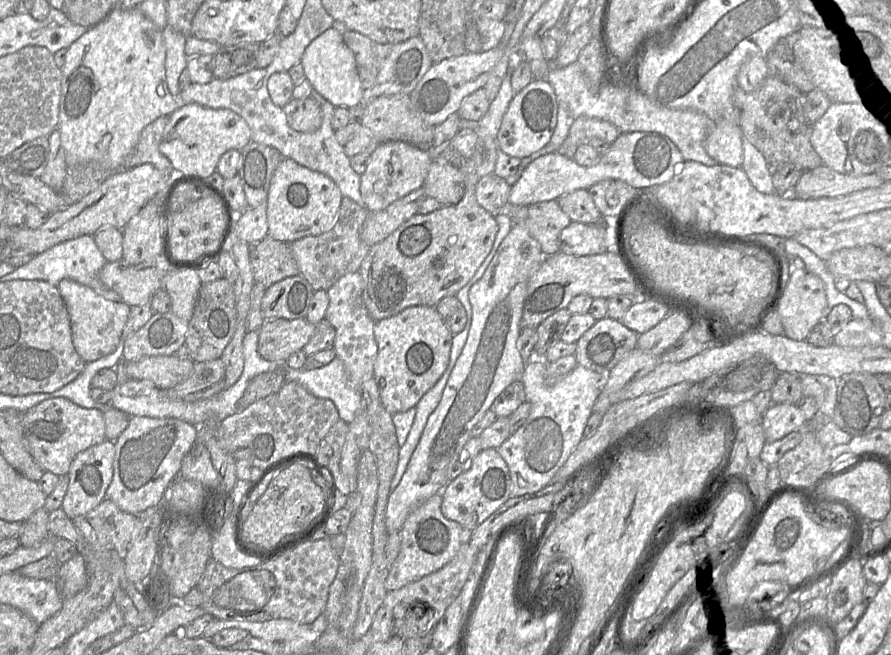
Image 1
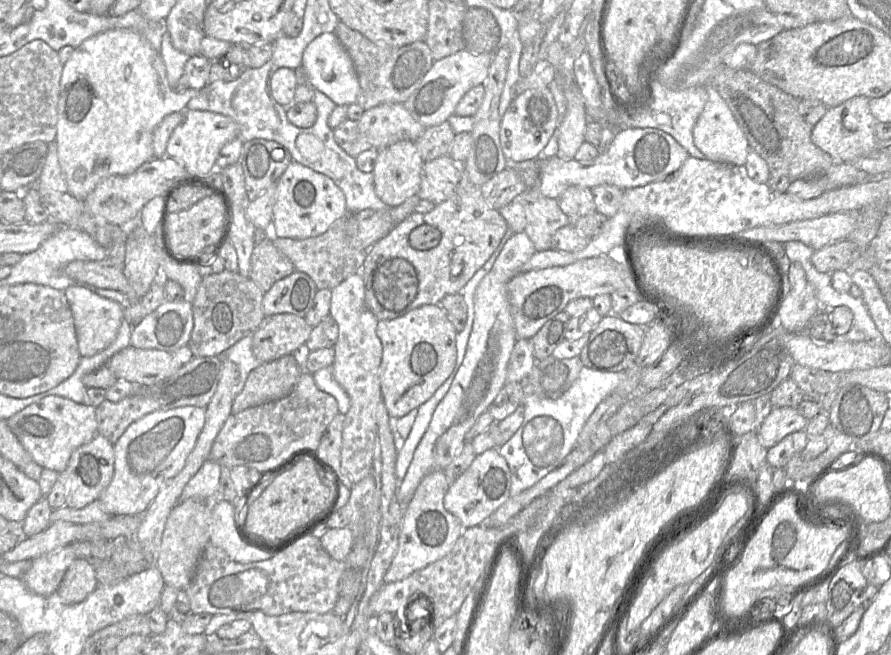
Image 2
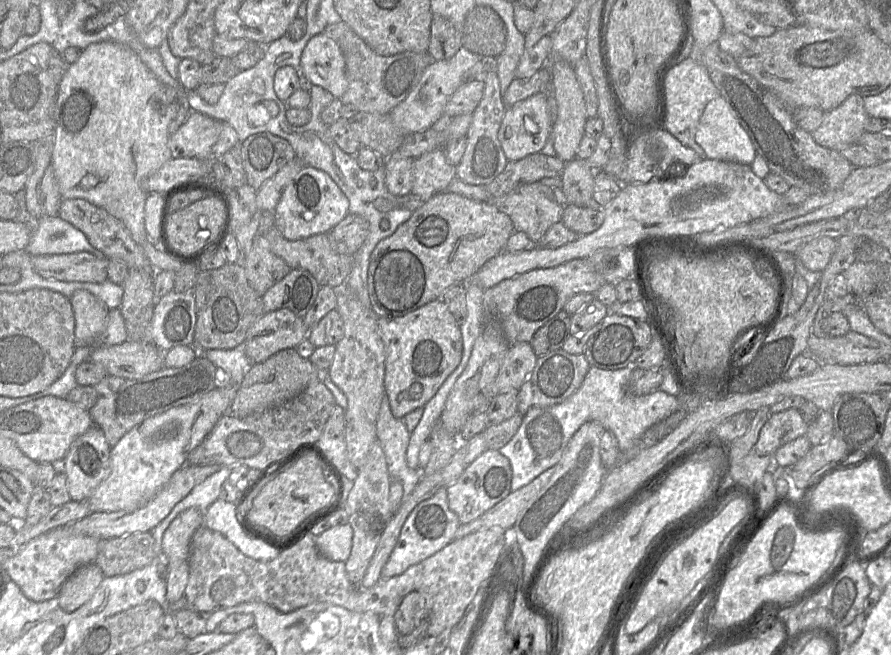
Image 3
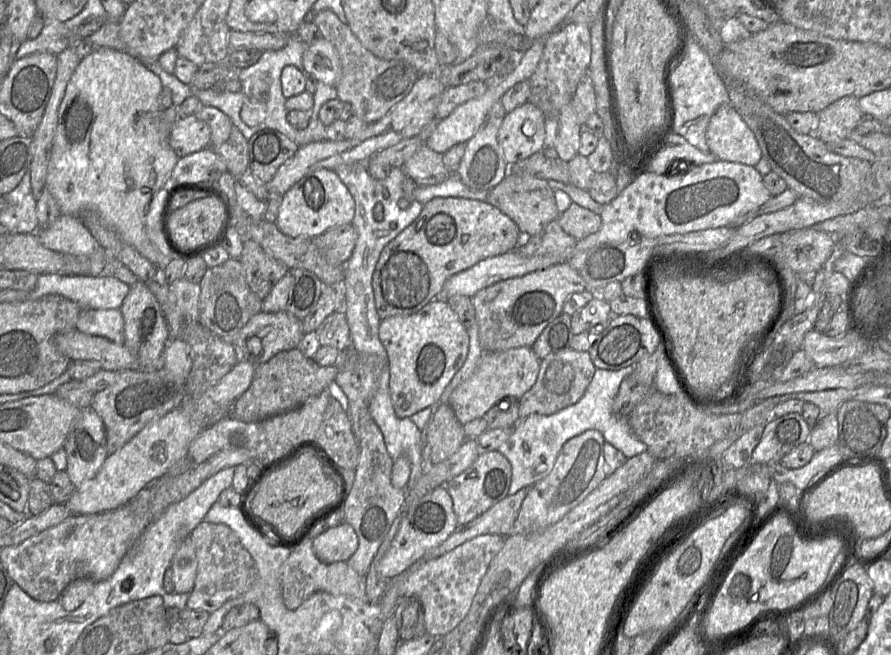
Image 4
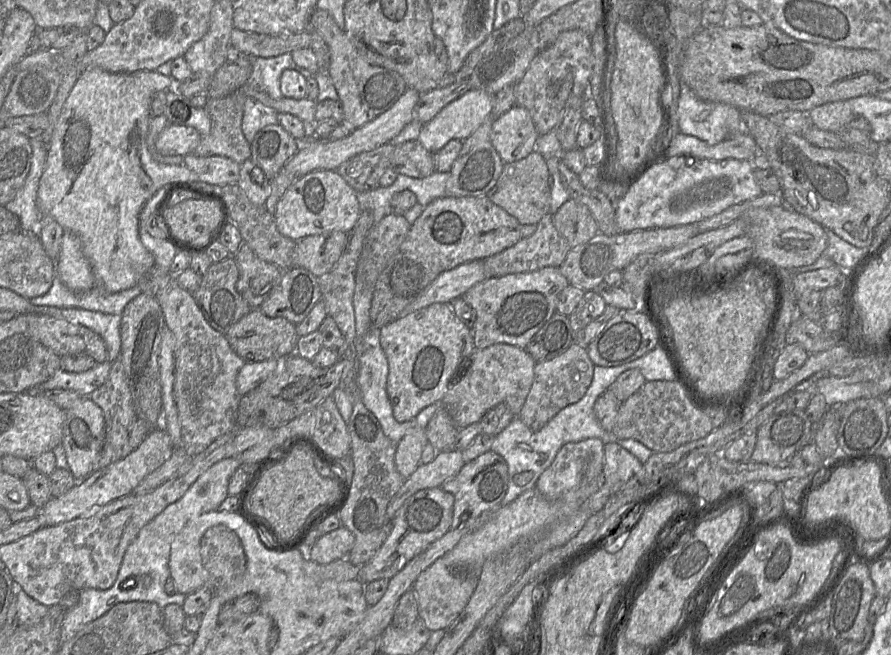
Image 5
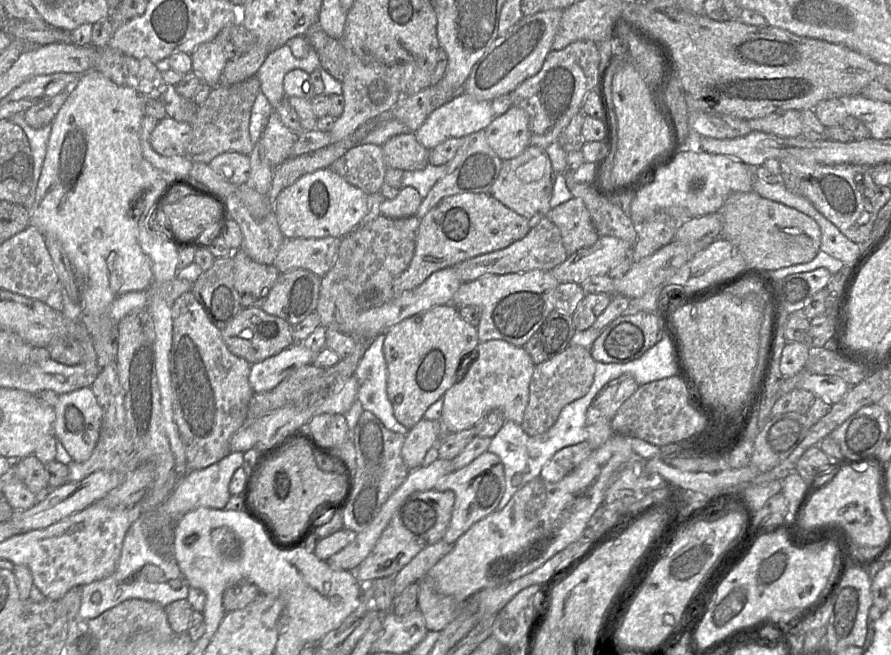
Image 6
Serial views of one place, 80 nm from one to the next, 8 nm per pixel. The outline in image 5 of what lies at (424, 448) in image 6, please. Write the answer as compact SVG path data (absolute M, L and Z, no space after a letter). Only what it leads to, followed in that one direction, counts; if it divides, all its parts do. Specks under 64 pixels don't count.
M416 425L397 444L395 466L404 479L421 464L422 451L427 443L425 429Z

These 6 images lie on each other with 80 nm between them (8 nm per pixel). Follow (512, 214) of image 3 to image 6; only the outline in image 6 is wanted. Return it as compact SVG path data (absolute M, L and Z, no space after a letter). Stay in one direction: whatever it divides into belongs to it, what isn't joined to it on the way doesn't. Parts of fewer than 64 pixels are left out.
M529 145L517 157L503 160L500 173L491 186L489 194L527 219L537 213L546 215L550 211L550 199L553 189L551 174L552 163L545 149Z

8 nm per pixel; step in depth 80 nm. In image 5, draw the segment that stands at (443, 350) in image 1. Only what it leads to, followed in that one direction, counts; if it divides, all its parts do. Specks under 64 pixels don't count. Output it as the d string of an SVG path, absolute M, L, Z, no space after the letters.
M437 302L399 317L380 328L380 343L388 360L387 393L393 415L399 422L414 419L425 407L441 402L451 385L461 361L467 361L475 350L472 330L456 315L451 303Z

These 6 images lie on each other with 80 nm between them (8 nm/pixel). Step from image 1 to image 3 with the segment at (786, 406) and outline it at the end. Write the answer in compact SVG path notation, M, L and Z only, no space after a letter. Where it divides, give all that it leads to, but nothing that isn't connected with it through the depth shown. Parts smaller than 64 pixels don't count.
M790 408L778 413L771 413L760 430L753 450L758 455L773 455L784 444L805 435L808 423L799 409Z

